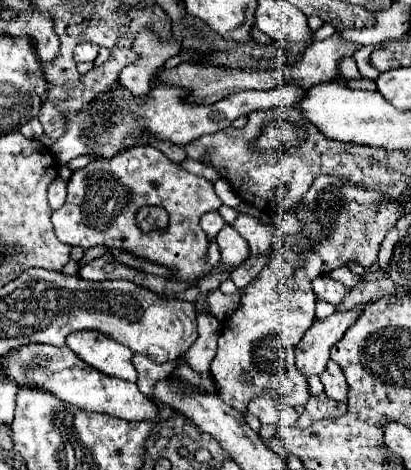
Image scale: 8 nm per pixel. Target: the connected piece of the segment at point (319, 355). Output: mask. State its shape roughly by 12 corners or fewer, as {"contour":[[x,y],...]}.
{"contour":[[365,304],[335,310],[305,332],[297,368],[321,374],[331,346],[361,316]]}

